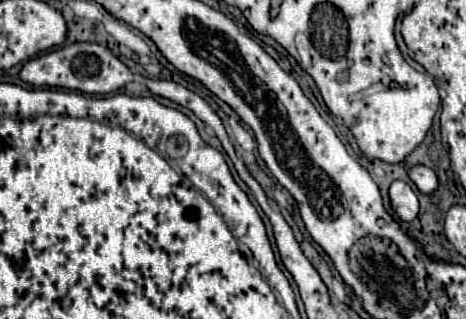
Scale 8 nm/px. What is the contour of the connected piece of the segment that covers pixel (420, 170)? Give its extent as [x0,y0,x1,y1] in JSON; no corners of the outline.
[410,165,438,195]

